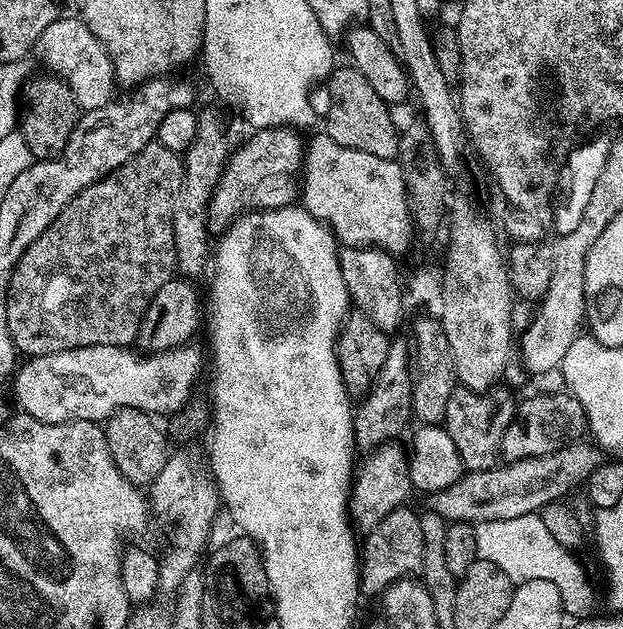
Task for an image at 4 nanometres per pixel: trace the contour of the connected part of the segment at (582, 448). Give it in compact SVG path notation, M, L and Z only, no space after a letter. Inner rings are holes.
M568 444L557 452L539 458L523 458L498 463L496 468L482 472L466 471L454 484L428 497L428 511L442 516L446 522L478 525L540 513L542 508L566 499L573 487L584 485L607 456L593 444Z

